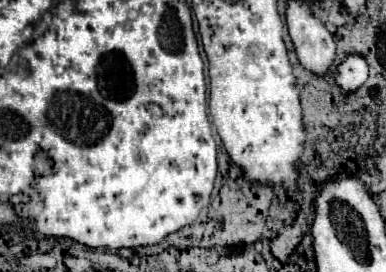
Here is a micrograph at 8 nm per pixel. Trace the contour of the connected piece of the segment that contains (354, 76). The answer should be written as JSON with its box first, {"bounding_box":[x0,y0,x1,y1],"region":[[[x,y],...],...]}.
{"bounding_box":[333,54,369,94],"region":[[[347,54],[347,58],[339,62],[333,70],[333,80],[345,94],[357,92],[365,84],[367,76],[369,76],[369,66],[365,58],[359,54]]]}

